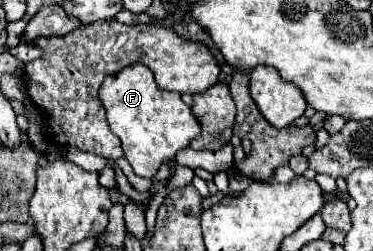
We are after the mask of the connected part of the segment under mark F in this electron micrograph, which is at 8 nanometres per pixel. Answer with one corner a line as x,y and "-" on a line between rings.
139,63
119,71
115,77
107,77
99,89
99,99
111,131
121,139
125,157
139,177
151,179
165,161
173,159
179,149
189,147
191,139
201,133
199,121
191,113
191,107
181,101
181,95
159,89
151,69

